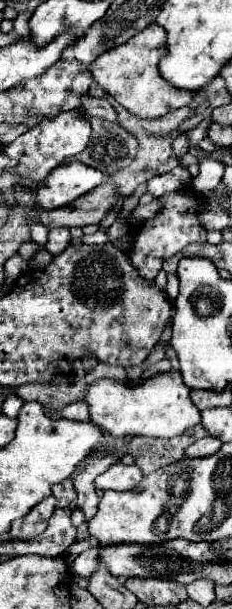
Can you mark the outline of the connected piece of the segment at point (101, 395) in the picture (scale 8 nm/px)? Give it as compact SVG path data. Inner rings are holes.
M174 371L158 373L156 377L148 379L146 383L142 383L138 387L130 387L128 383L116 383L112 379L100 379L88 387L84 401L90 405L90 421L96 423L98 427L104 427L114 437L144 435L144 437L170 439L170 437L180 435L184 429L200 423L200 411L190 401L190 389L184 385L180 373L174 373Z

